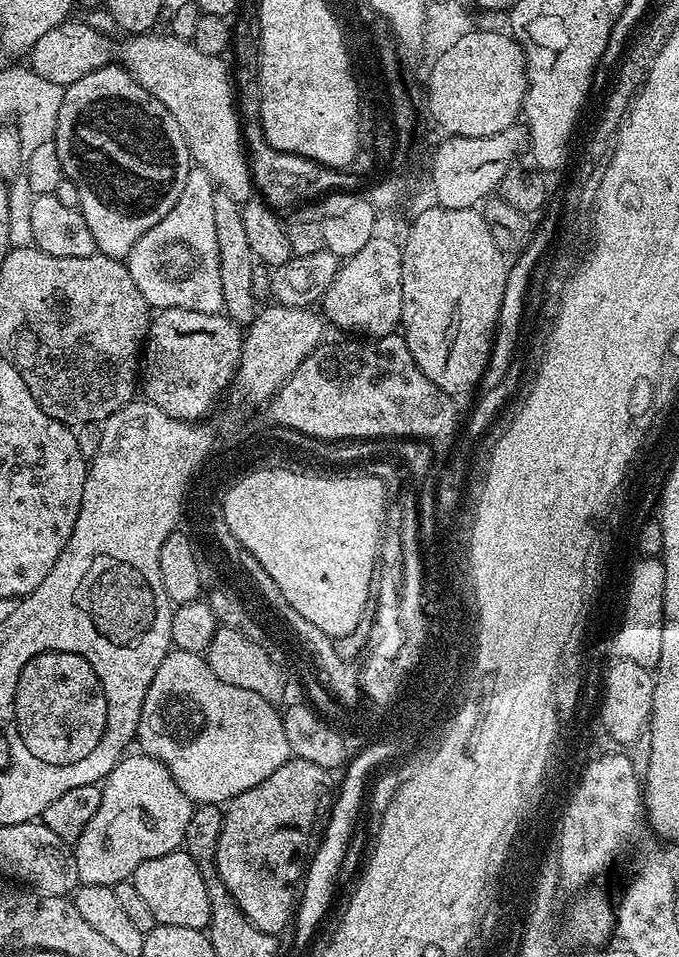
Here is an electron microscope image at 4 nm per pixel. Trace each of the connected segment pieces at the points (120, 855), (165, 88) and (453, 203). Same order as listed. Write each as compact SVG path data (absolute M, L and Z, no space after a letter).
M125 755L102 781L98 814L74 842L81 884L111 886L131 878L150 858L162 858L183 845L194 802L174 782L170 770L152 756Z
M69 18L54 26L54 30L46 30L46 34L34 42L26 57L32 71L50 82L67 86L78 82L78 78L86 78L86 74L94 70L109 67L117 56L119 67L133 76L142 90L158 98L170 114L174 114L174 122L178 122L188 149L192 151L195 167L206 170L213 185L230 194L236 204L243 206L253 199L254 181L241 132L234 76L229 65L227 68L219 56L202 54L191 40L171 34L132 34L116 52L110 37L76 19Z
M513 126L486 138L448 136L434 148L434 178L430 188L436 191L435 203L441 208L476 208L500 187L500 180L517 163L520 147L525 147L526 136Z

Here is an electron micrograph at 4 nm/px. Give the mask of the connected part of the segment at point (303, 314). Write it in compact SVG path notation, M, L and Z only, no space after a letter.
M273 303L271 307L261 307L254 322L247 325L239 368L243 372L289 372L292 376L294 370L298 370L303 360L325 339L326 320L319 311L308 306Z

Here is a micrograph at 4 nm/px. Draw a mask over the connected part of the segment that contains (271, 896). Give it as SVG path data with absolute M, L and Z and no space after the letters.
M290 758L266 782L250 786L242 794L227 801L224 812L224 825L216 847L216 865L226 882L226 890L242 910L242 914L258 930L271 933L283 933L283 928L293 923L298 907L298 889L307 873L308 865L320 848L324 832L328 828L328 819L332 816L332 805L336 802L338 780L329 769L314 766L314 762Z

